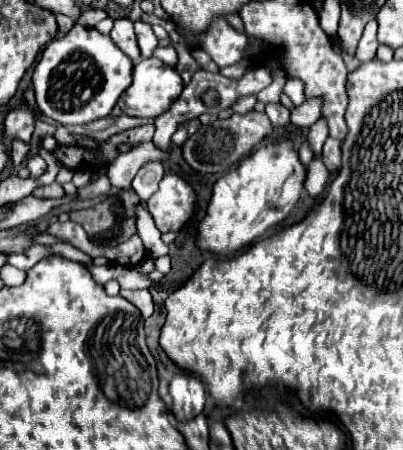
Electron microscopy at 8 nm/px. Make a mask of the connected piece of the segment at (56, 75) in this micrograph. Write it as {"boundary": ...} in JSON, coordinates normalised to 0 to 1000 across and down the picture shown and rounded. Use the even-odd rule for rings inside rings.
{"boundary":[[[186,51],[166,78],[132,87],[107,109],[82,158],[87,224],[97,242],[146,278],[226,273],[275,251],[300,207],[325,189],[325,158],[330,140],[280,100],[275,82],[251,78],[236,60]]]}

